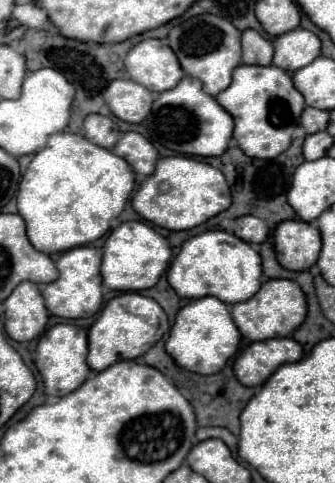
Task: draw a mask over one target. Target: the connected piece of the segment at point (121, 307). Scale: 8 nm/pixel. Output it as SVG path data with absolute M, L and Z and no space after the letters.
M125 292L107 302L107 306L101 310L95 324L89 328L89 356L87 364L101 372L107 366L121 362L121 360L135 360L143 356L157 340L157 328L159 318L163 316L163 308L147 296L141 296L137 292Z

